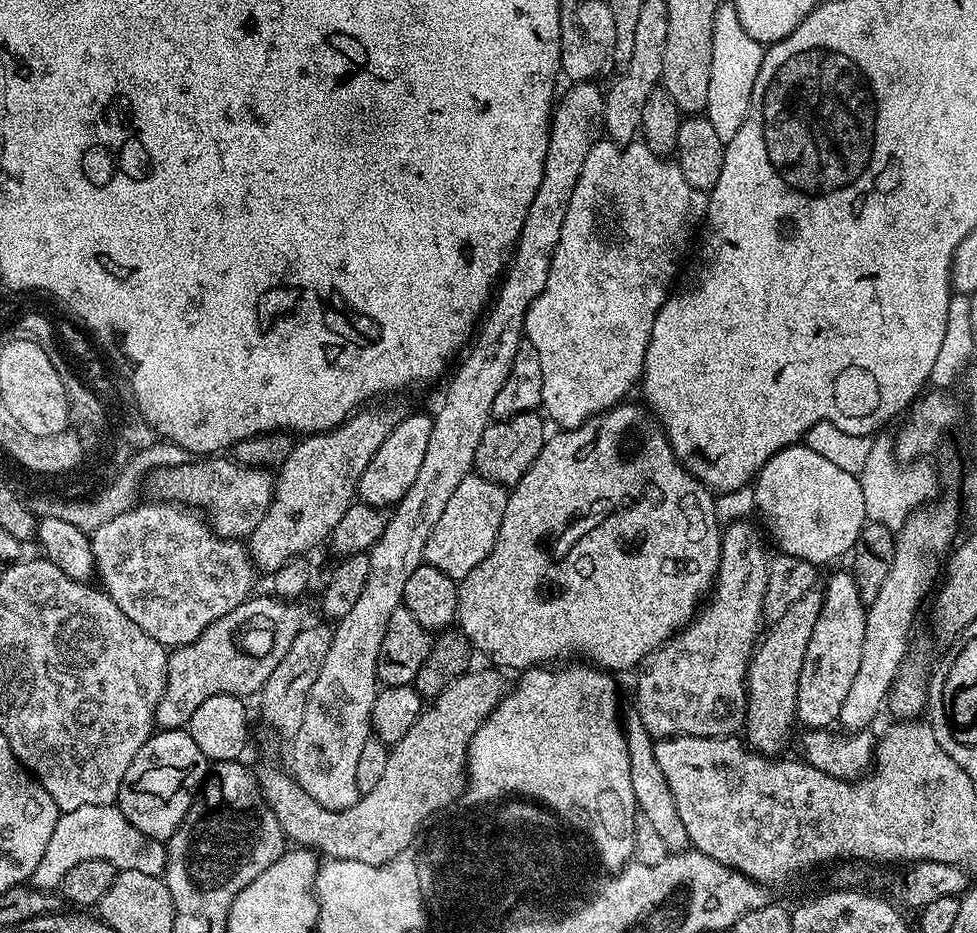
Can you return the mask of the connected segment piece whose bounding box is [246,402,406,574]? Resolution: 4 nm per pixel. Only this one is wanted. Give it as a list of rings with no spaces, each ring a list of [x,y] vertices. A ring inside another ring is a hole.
[[[384,402],[361,407],[344,423],[339,424],[337,428],[331,428],[329,432],[314,432],[293,443],[290,458],[286,458],[286,462],[282,462],[282,466],[275,473],[276,489],[272,495],[270,510],[266,510],[266,518],[262,518],[258,526],[254,526],[252,535],[246,541],[247,553],[261,573],[273,574],[280,567],[286,566],[291,559],[303,557],[310,553],[308,551],[311,548],[318,547],[323,540],[325,543],[331,537],[342,514],[346,514],[348,507],[357,499],[362,470],[370,466],[370,458],[378,454],[378,446],[386,442],[386,438],[406,415],[406,409],[400,404],[380,403]]]

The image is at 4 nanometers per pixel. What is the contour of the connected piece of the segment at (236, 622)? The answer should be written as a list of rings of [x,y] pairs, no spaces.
[[[272,594],[253,595],[214,621],[196,641],[173,647],[168,652],[168,685],[156,707],[155,727],[187,729],[194,710],[214,694],[255,697],[266,678],[274,674],[278,662],[282,662],[286,650],[290,650],[290,642],[306,626],[304,612],[298,605]]]

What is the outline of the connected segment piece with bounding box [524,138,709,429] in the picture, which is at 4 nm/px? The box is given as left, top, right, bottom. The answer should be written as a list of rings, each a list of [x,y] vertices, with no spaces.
[[[601,138],[592,147],[585,165],[582,166],[582,174],[578,174],[578,186],[574,186],[574,194],[570,194],[570,206],[566,206],[566,218],[562,218],[562,238],[558,238],[558,246],[552,255],[550,278],[546,278],[546,290],[538,294],[524,319],[524,335],[534,346],[534,350],[538,350],[538,358],[542,361],[542,408],[551,423],[553,420],[561,429],[582,426],[590,417],[600,412],[607,412],[609,408],[615,408],[627,397],[624,395],[635,384],[637,387],[641,383],[646,346],[650,342],[650,330],[654,330],[654,318],[658,318],[658,310],[673,291],[680,259],[683,258],[696,227],[698,232],[705,223],[708,215],[708,198],[709,193],[698,190],[690,186],[690,182],[686,182],[686,174],[682,174],[679,163],[654,154],[654,150],[650,150],[643,142],[621,146],[612,140]]]

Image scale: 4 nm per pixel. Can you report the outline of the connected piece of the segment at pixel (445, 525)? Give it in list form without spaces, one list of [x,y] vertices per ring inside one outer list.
[[[475,474],[466,477],[462,486],[454,490],[454,498],[446,502],[446,510],[442,510],[442,518],[438,518],[434,530],[430,530],[424,563],[442,570],[442,574],[446,574],[451,580],[463,580],[466,574],[470,574],[470,570],[474,570],[474,566],[478,566],[478,562],[482,562],[482,558],[490,554],[498,539],[507,501],[505,485],[495,484]]]

